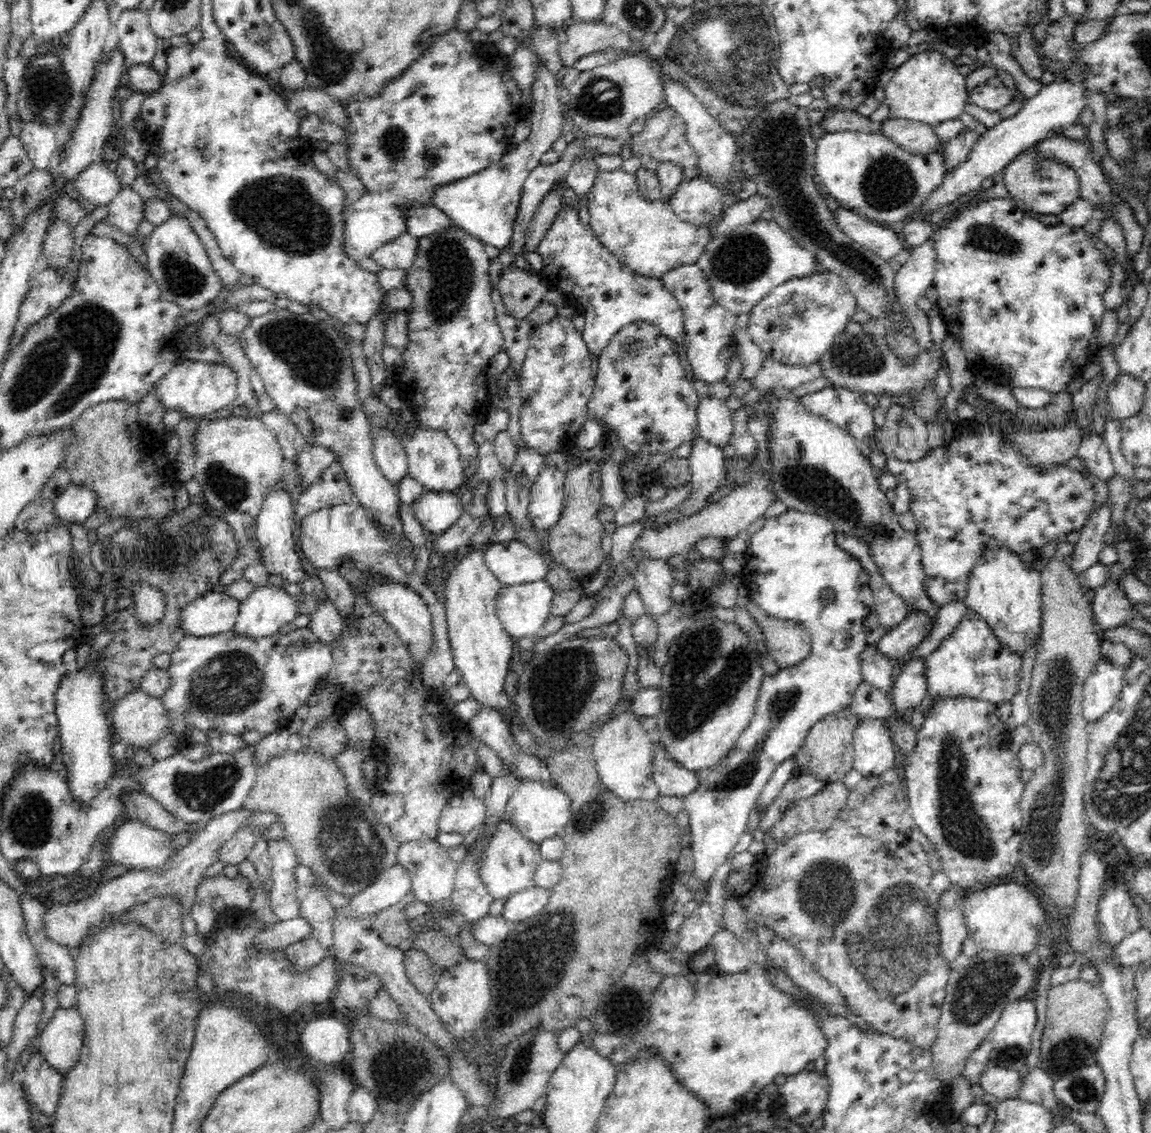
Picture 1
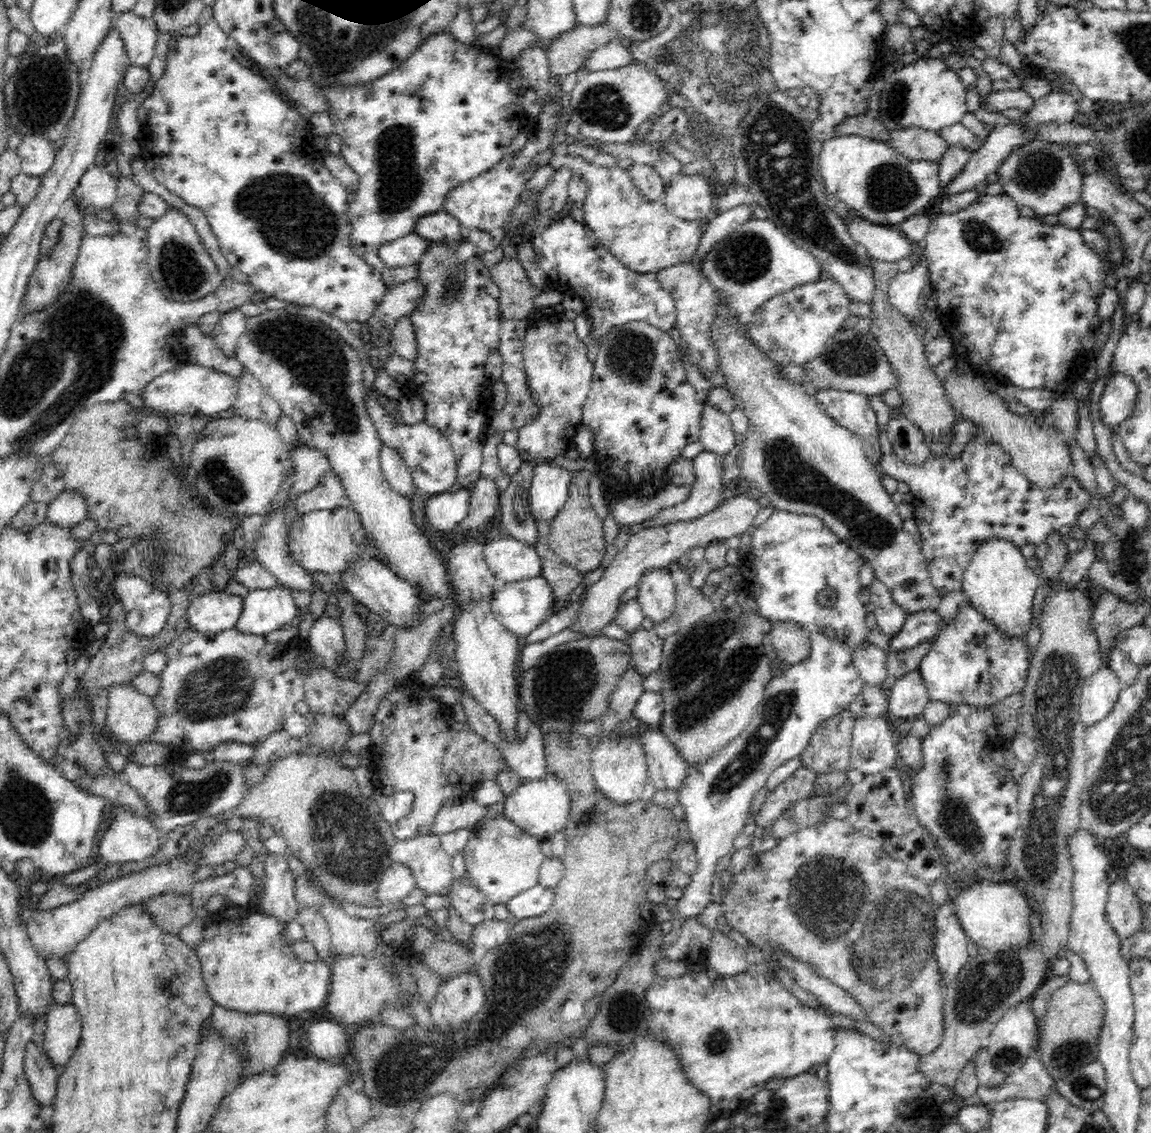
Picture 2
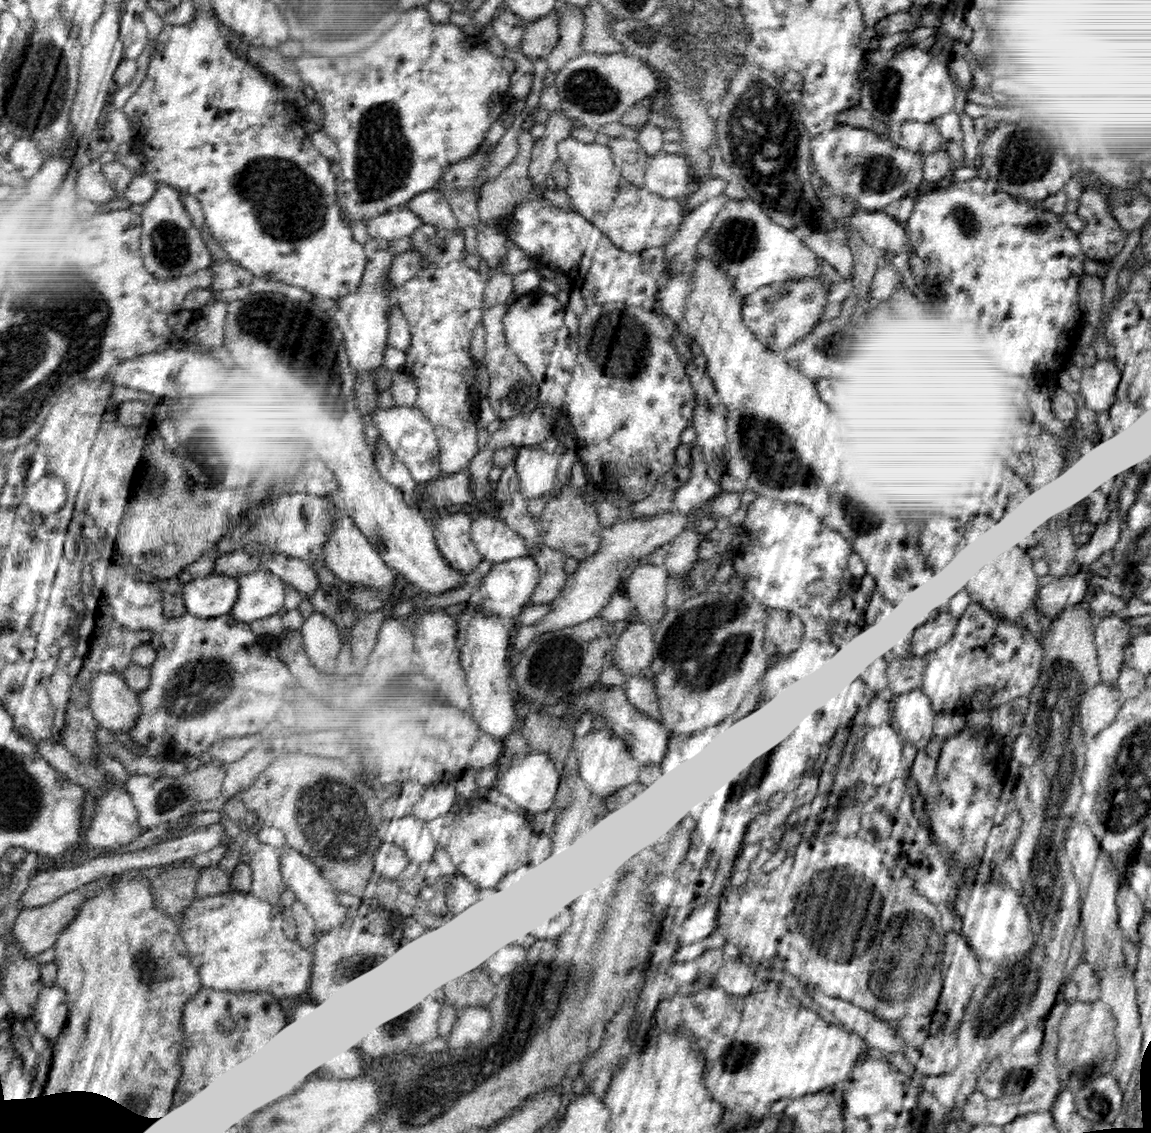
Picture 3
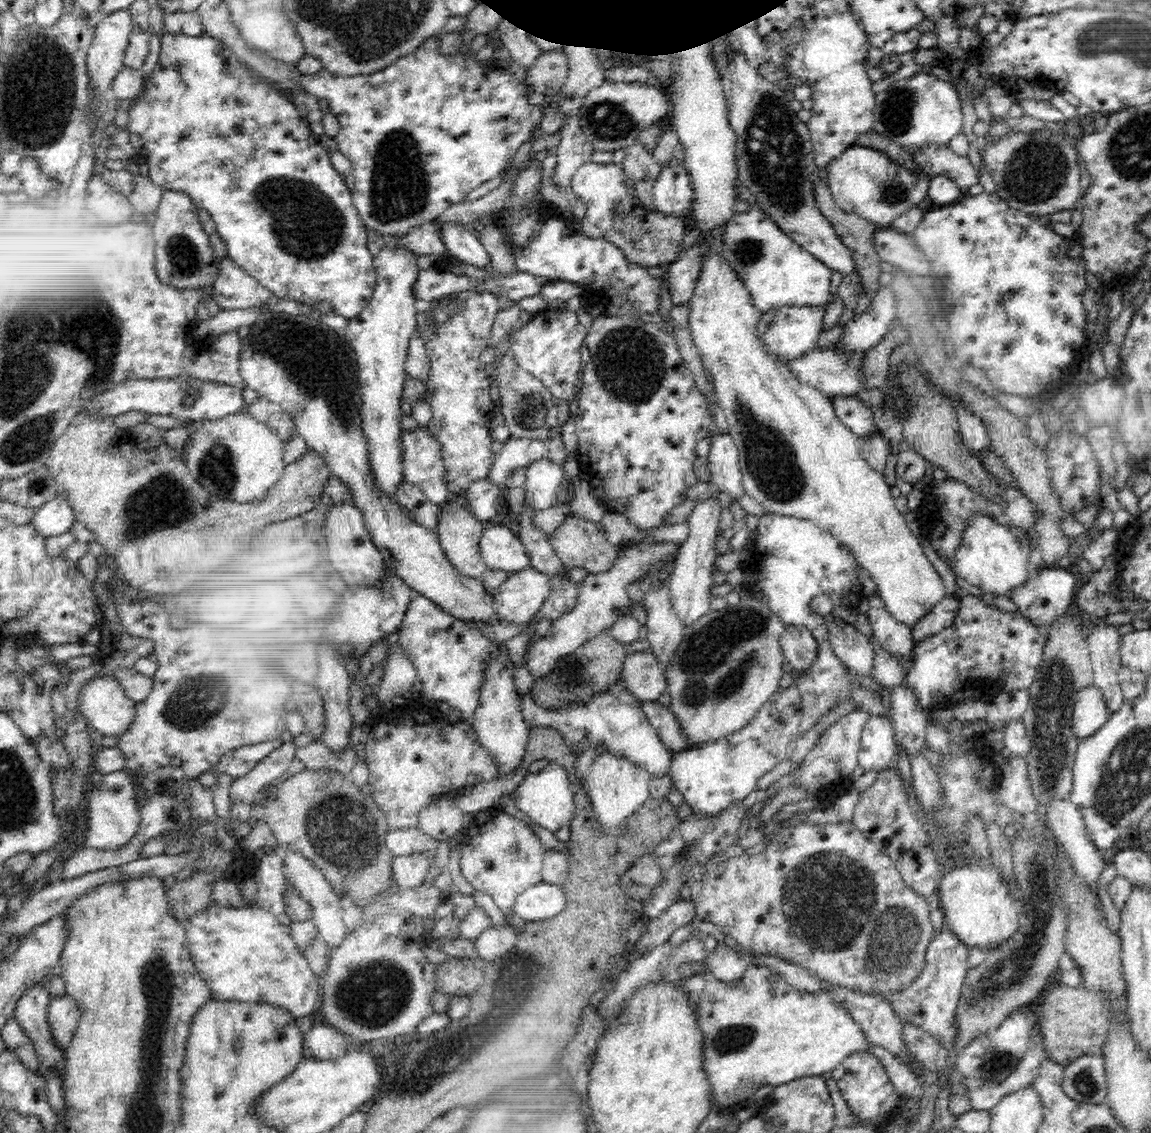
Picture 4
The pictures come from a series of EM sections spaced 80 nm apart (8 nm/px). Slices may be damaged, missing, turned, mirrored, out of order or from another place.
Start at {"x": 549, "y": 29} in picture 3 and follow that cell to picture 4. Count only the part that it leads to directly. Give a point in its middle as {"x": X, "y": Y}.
{"x": 547, "y": 74}

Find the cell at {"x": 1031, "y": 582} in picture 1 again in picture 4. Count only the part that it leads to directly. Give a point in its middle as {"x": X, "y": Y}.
{"x": 991, "y": 558}

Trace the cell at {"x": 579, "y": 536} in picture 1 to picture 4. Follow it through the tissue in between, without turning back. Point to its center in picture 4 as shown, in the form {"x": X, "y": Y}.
{"x": 580, "y": 542}

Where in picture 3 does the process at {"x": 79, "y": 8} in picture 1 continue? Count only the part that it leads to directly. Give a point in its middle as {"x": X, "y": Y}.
{"x": 45, "y": 4}

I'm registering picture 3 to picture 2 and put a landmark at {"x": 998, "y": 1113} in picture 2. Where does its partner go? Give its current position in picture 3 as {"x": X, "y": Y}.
{"x": 1011, "y": 1130}

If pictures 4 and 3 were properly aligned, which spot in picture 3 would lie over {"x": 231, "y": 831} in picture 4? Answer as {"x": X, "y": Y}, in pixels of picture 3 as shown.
{"x": 223, "y": 820}

